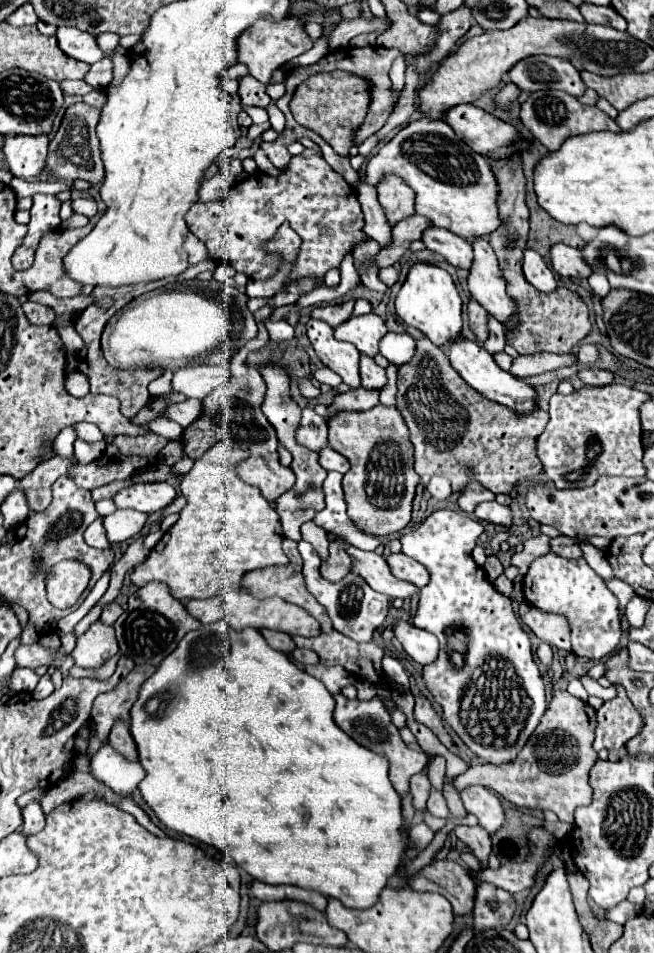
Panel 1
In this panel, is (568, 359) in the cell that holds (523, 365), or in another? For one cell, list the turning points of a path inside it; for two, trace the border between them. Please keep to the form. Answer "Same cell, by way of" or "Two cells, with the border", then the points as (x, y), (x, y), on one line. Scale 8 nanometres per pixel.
Same cell, by way of (545, 362)

